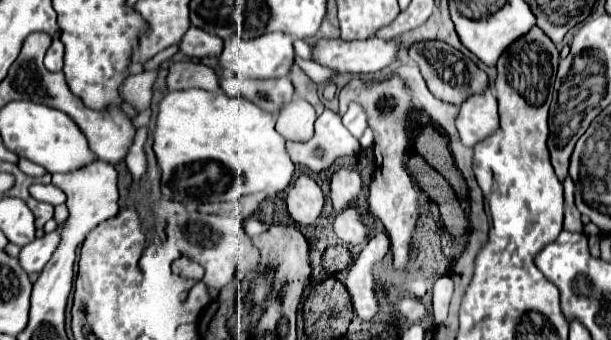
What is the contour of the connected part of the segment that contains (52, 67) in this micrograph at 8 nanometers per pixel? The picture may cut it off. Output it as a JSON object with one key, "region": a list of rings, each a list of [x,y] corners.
{"region":[[[54,39],[46,57],[44,57],[44,67],[52,73],[62,71],[62,57],[64,57],[64,45],[58,39]]]}

